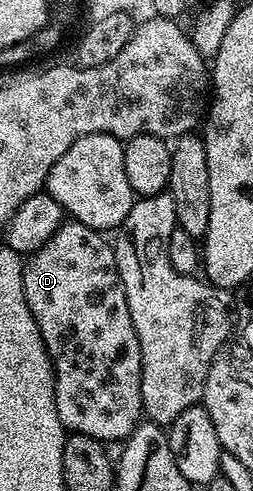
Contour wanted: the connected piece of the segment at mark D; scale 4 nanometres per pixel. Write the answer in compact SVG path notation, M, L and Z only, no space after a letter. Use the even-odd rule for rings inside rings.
M68 219L45 246L26 257L23 289L55 372L57 418L61 418L64 429L104 442L126 440L143 416L141 346L137 330L133 330L133 318L129 318L129 302L125 302L125 286L119 277L112 241L104 233Z

